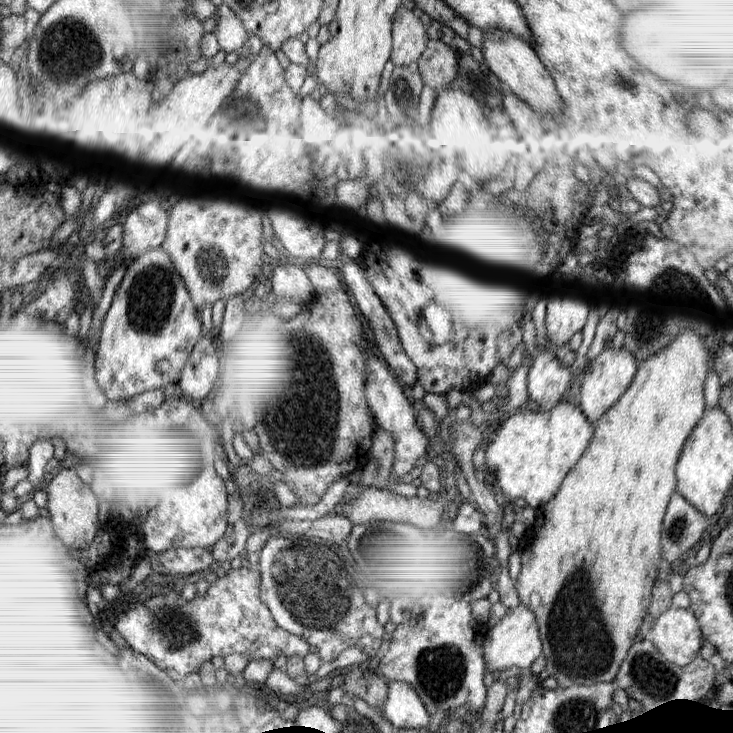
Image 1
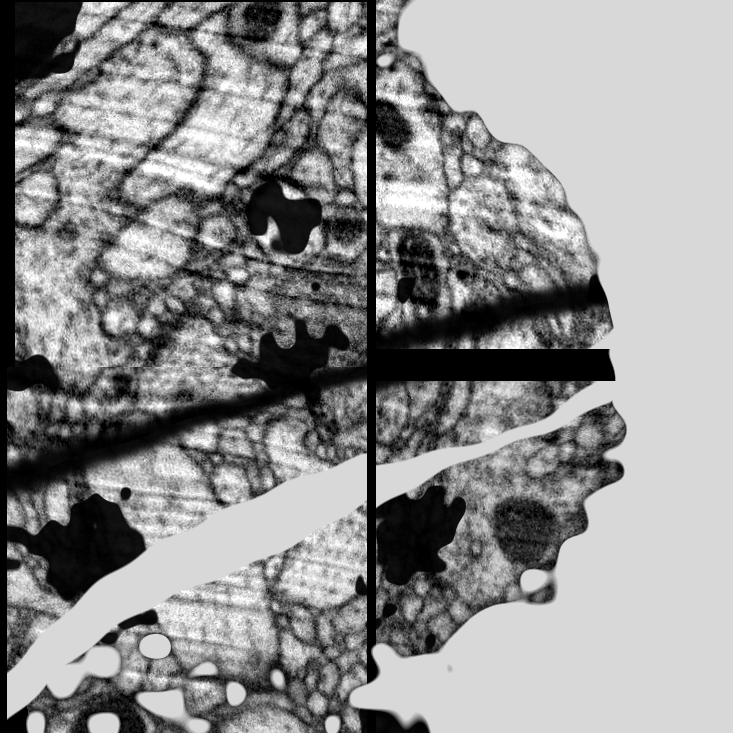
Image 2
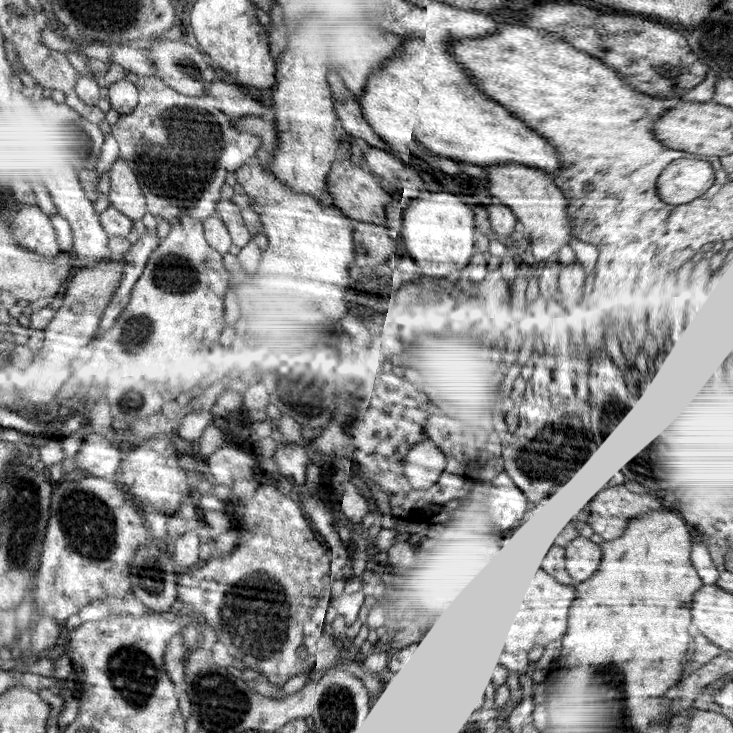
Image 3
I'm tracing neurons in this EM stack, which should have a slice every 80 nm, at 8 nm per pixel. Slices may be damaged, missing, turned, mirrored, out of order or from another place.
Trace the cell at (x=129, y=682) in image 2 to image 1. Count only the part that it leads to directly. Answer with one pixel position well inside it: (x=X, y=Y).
(x=709, y=462)

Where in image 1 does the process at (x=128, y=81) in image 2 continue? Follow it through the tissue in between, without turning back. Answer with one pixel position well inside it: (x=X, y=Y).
(x=728, y=182)

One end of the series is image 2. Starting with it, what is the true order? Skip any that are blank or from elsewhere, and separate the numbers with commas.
2, 3, 1

